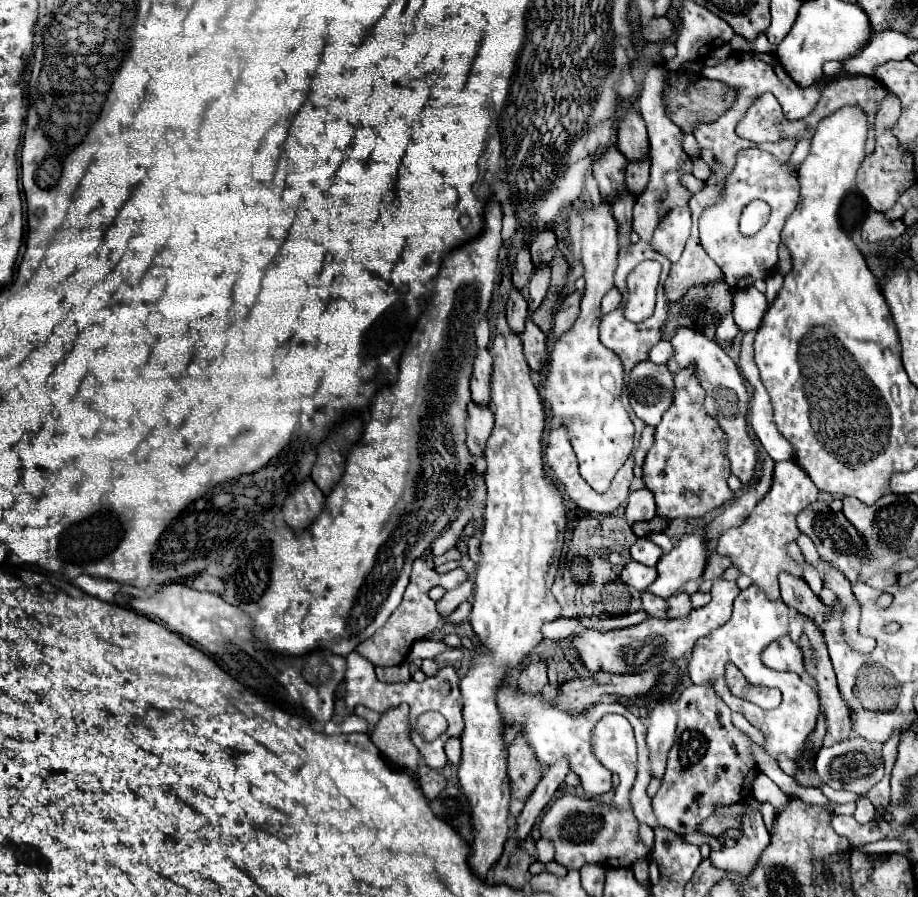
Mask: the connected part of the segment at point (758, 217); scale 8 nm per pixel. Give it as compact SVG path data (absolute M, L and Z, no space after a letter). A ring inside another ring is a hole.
M762 200L751 201L744 209L740 217L739 228L745 235L754 235L758 232L768 221L770 215L769 205ZM757 207L763 207L761 212L755 212Z

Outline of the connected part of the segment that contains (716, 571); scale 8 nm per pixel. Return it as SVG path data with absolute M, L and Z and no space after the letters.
M713 552L713 556L709 558L709 564L707 564L707 570L705 570L705 580L713 580L713 578L717 578L717 576L721 576L725 570L729 568L729 562L725 560L725 558L719 558L715 552Z

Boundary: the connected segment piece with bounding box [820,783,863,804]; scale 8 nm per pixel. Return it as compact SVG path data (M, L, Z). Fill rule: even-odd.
M825 783L821 784L820 789L830 801L837 802L839 804L848 803L851 801L857 802L860 797L863 797L857 796L855 793L849 792L847 790L833 790L833 788L831 788Z

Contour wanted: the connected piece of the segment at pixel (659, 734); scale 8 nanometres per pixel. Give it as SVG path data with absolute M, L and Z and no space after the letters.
M669 700L659 702L647 718L647 748L649 748L649 766L653 778L663 778L667 754L673 746L677 726L677 714L671 708Z

